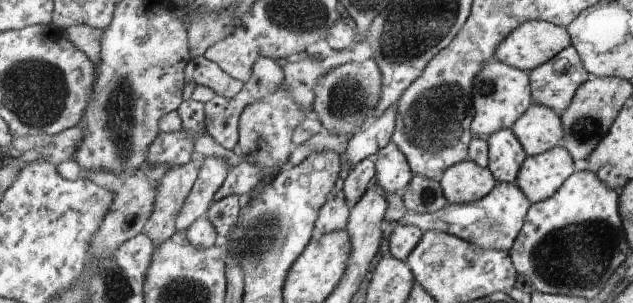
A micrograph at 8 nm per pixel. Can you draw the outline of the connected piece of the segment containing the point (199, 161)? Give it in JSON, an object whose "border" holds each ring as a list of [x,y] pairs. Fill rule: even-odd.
{"border":[[[195,157],[189,164],[173,165],[171,172],[167,172],[163,180],[159,180],[155,212],[144,229],[145,234],[153,238],[156,247],[163,246],[177,234],[177,216],[191,196],[203,164],[203,157]]]}

